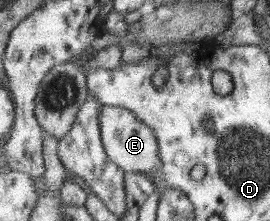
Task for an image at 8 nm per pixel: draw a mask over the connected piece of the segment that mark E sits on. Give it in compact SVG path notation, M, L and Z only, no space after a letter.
M102 106L99 122L101 122L102 139L109 158L128 172L146 174L155 184L155 180L162 174L164 168L156 132L145 122L141 122L131 109L120 106Z

